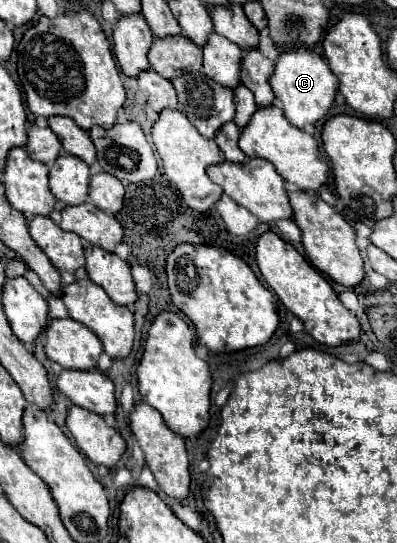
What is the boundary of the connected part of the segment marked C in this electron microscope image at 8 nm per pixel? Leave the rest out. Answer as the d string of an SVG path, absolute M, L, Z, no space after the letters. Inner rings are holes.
M300 47L300 49L288 49L278 55L274 73L270 75L270 85L272 85L276 101L282 107L286 119L294 127L304 127L306 123L314 125L328 113L328 109L334 103L338 79L330 71L324 57L320 57L318 53L314 53L310 49Z

